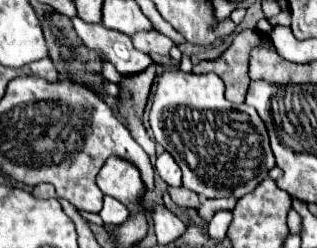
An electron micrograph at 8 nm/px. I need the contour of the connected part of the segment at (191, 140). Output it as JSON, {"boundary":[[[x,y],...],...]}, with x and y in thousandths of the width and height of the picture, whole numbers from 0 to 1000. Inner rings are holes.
{"boundary":[[[571,278],[514,286],[495,319],[495,359],[483,391],[483,423],[470,448],[470,504],[483,520],[489,569],[514,585],[527,617],[558,649],[577,690],[577,754],[615,770],[634,802],[678,794],[767,794],[792,778],[830,722],[855,673],[868,673],[868,633],[849,593],[842,520],[811,464],[811,448],[785,423],[735,423],[703,383],[703,327],[685,319],[678,294],[615,302],[577,294]]]}

